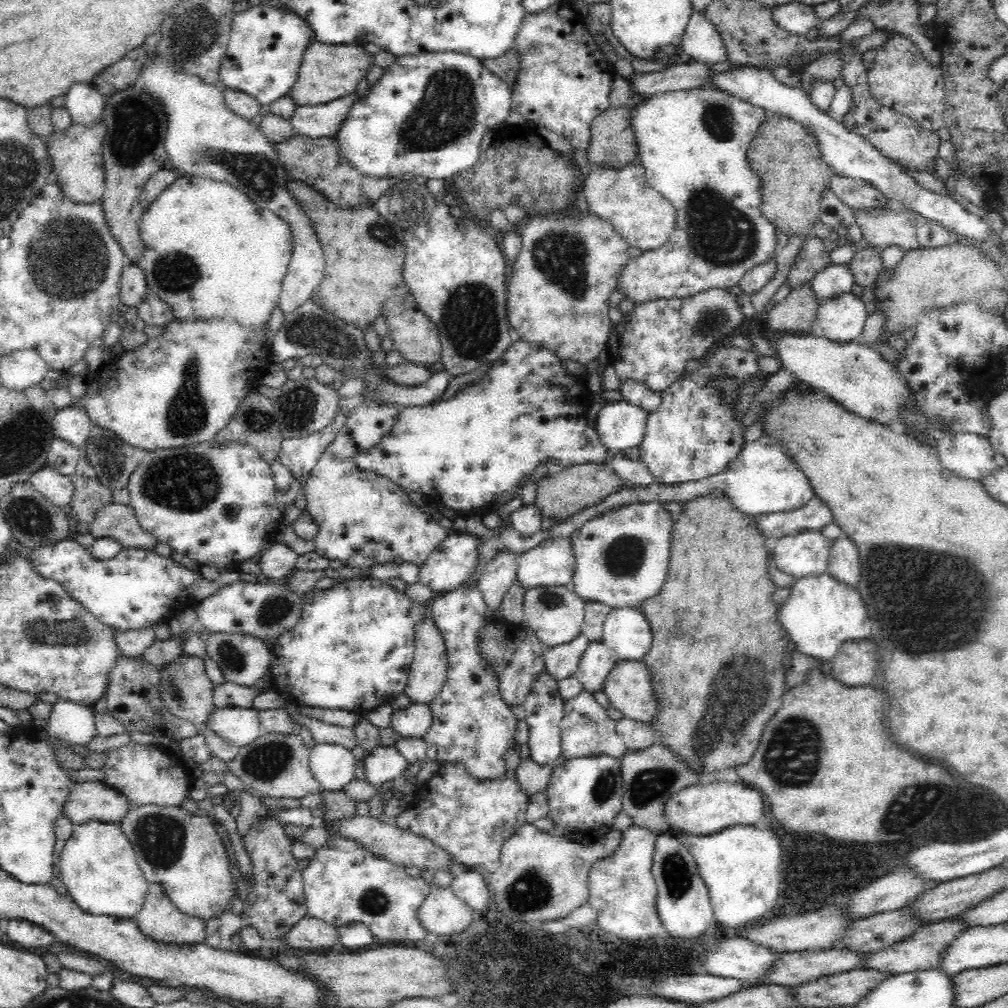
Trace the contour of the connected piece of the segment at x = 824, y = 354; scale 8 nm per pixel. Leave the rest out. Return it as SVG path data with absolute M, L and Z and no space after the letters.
M772 334L768 342L776 350L783 368L790 370L796 381L800 380L830 395L846 410L880 424L901 416L901 404L905 404L909 388L901 382L897 370L883 359L876 348L861 344L860 341L838 343L825 336L814 338L811 334Z

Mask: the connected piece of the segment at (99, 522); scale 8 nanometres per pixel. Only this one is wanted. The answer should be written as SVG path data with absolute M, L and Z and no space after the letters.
M105 504L96 511L86 531L95 539L116 539L124 548L152 549L157 543L157 538L140 526L129 504Z

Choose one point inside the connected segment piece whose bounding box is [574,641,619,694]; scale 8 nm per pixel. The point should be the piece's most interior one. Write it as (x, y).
(597, 662)

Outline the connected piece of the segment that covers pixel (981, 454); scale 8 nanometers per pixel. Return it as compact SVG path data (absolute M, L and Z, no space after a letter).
M970 432L944 433L937 453L944 468L965 479L980 481L997 469L995 451L986 436Z

